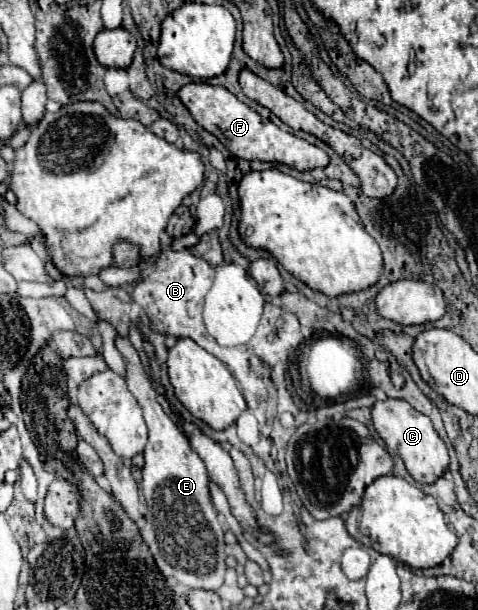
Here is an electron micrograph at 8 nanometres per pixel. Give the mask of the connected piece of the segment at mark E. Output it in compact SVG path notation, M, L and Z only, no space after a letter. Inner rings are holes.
M117 333L115 347L119 349L127 365L127 387L139 401L145 423L149 427L149 443L143 451L145 467L141 485L147 511L143 515L143 523L139 529L141 537L149 545L149 551L153 553L153 559L165 577L173 577L189 589L215 591L223 585L227 565L223 527L217 519L217 509L211 503L207 467L201 461L201 457L191 449L189 441L183 437L183 433L177 429L171 417L159 405L157 391L145 375L139 353L131 345L131 341Z

